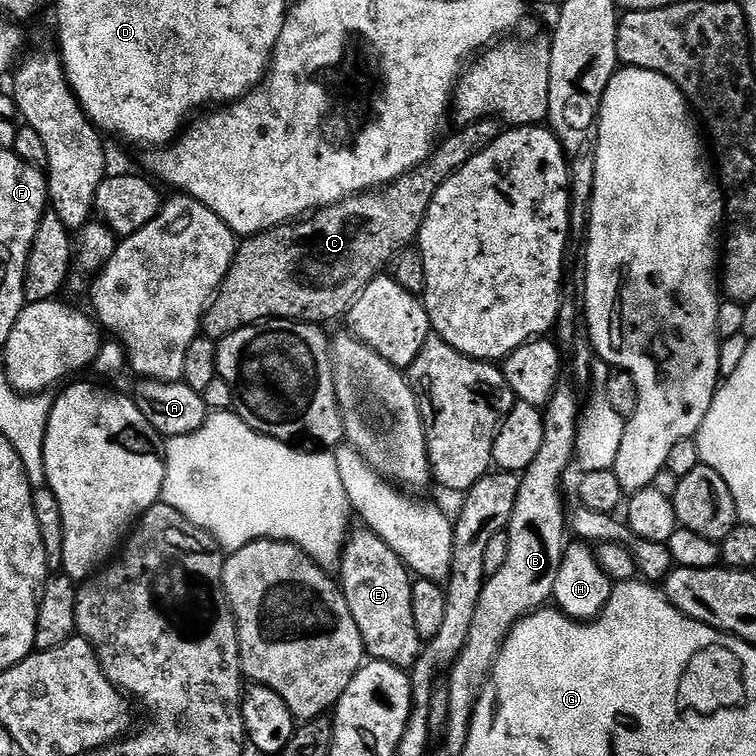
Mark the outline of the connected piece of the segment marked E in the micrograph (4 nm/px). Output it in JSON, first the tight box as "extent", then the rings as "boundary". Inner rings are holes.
{"extent":[338,528,422,670],"boundary":[[[357,528],[357,532],[355,529],[344,541],[344,552],[338,565],[338,583],[346,598],[346,606],[350,606],[354,622],[358,622],[365,653],[372,660],[410,670],[418,662],[422,651],[418,626],[414,626],[413,577],[408,565],[394,554],[385,540],[378,538],[378,534],[369,528]]]}

